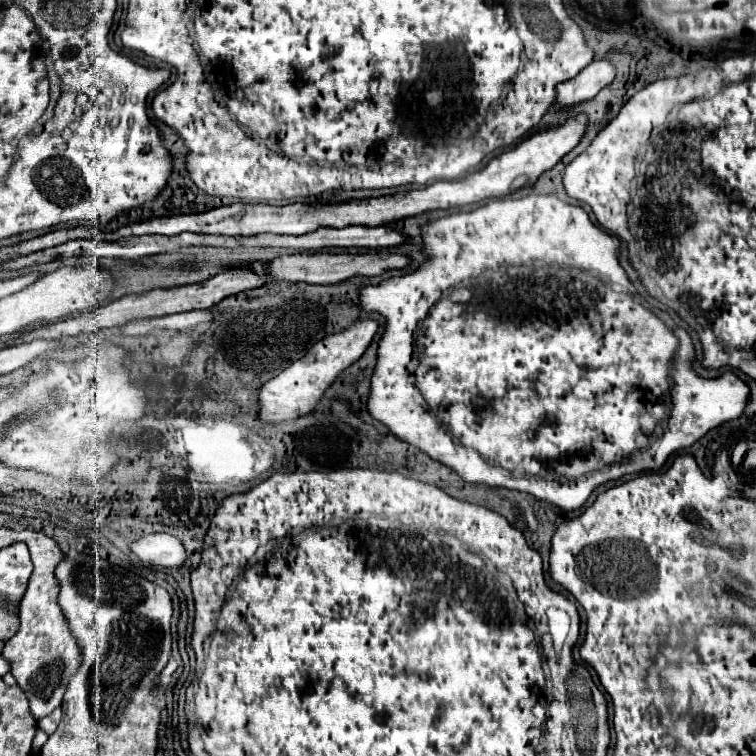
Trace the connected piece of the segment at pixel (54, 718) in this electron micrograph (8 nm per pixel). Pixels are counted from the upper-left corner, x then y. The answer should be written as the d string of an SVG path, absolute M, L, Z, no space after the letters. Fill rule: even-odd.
M55 709L51 715L47 715L41 721L37 721L37 725L39 725L41 731L45 731L47 735L51 735L51 733L55 733L59 721L61 721L61 709Z

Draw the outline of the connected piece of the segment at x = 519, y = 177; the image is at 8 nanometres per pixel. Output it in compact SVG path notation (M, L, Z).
M585 117L569 119L563 125L557 125L547 131L539 131L533 137L519 143L515 149L505 151L503 155L491 159L483 169L469 173L463 179L455 181L435 181L433 185L425 189L415 191L399 191L395 195L375 197L375 199L363 199L363 201L347 201L337 205L305 205L305 203L293 203L283 207L271 207L271 205L227 205L217 207L205 213L193 213L193 215L173 215L173 217L155 217L141 223L131 223L121 227L115 235L117 237L129 237L129 235L149 235L149 233L161 233L161 235L177 235L183 231L193 233L211 233L211 235L257 235L257 233L283 233L283 235L305 235L317 227L349 227L349 225L365 225L365 227L379 227L387 225L391 221L397 221L397 217L411 217L421 215L425 211L435 209L451 209L461 205L473 205L487 199L505 197L525 185L533 185L537 177L543 171L549 171L565 153L569 153L583 137L585 133Z

